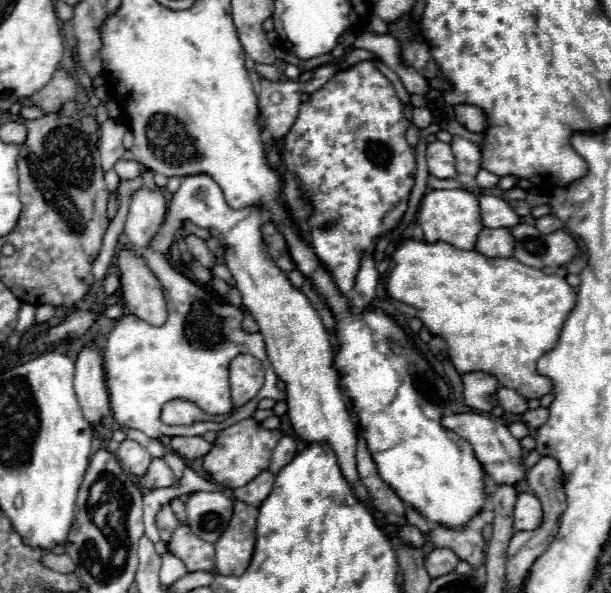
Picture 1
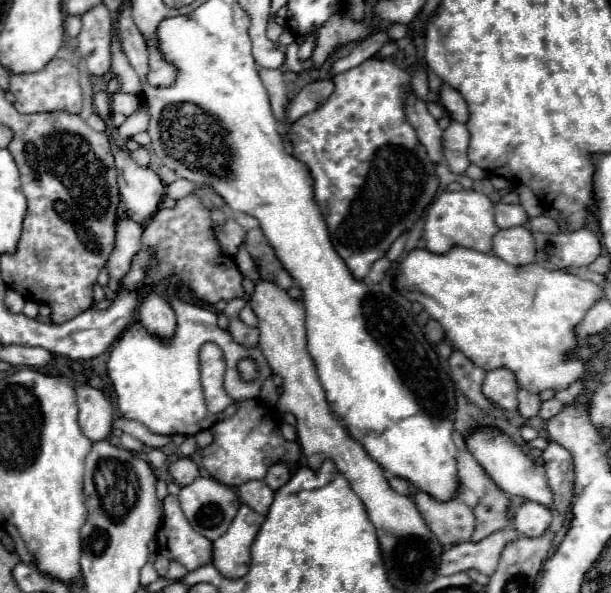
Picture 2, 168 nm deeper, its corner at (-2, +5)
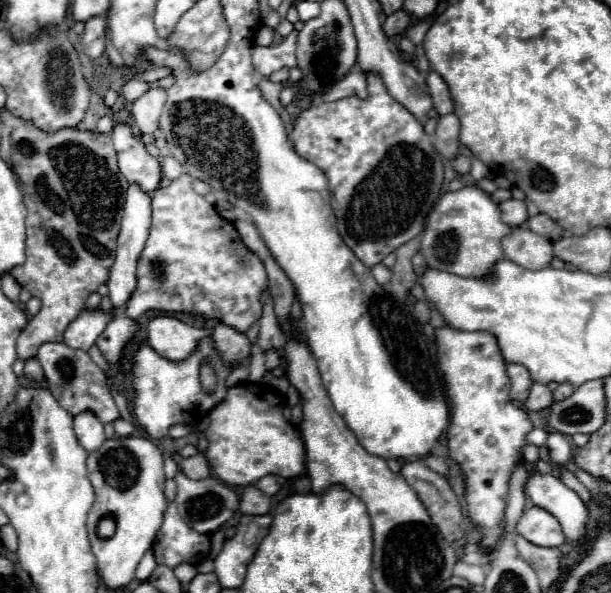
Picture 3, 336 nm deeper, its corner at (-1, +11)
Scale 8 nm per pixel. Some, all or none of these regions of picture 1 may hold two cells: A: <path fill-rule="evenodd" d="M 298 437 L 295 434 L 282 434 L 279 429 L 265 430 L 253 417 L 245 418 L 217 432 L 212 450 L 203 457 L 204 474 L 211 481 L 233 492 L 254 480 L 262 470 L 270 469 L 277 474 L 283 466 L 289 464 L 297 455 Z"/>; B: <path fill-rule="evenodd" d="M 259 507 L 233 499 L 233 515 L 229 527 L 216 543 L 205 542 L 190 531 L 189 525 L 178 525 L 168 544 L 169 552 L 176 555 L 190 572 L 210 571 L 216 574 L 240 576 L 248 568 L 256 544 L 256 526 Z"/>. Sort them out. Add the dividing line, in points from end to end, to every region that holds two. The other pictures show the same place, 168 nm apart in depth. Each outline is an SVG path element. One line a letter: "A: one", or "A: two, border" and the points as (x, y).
A: two, border (282, 434), (273, 447), (268, 468)
B: two, border (213, 543), (214, 557), (215, 571)

